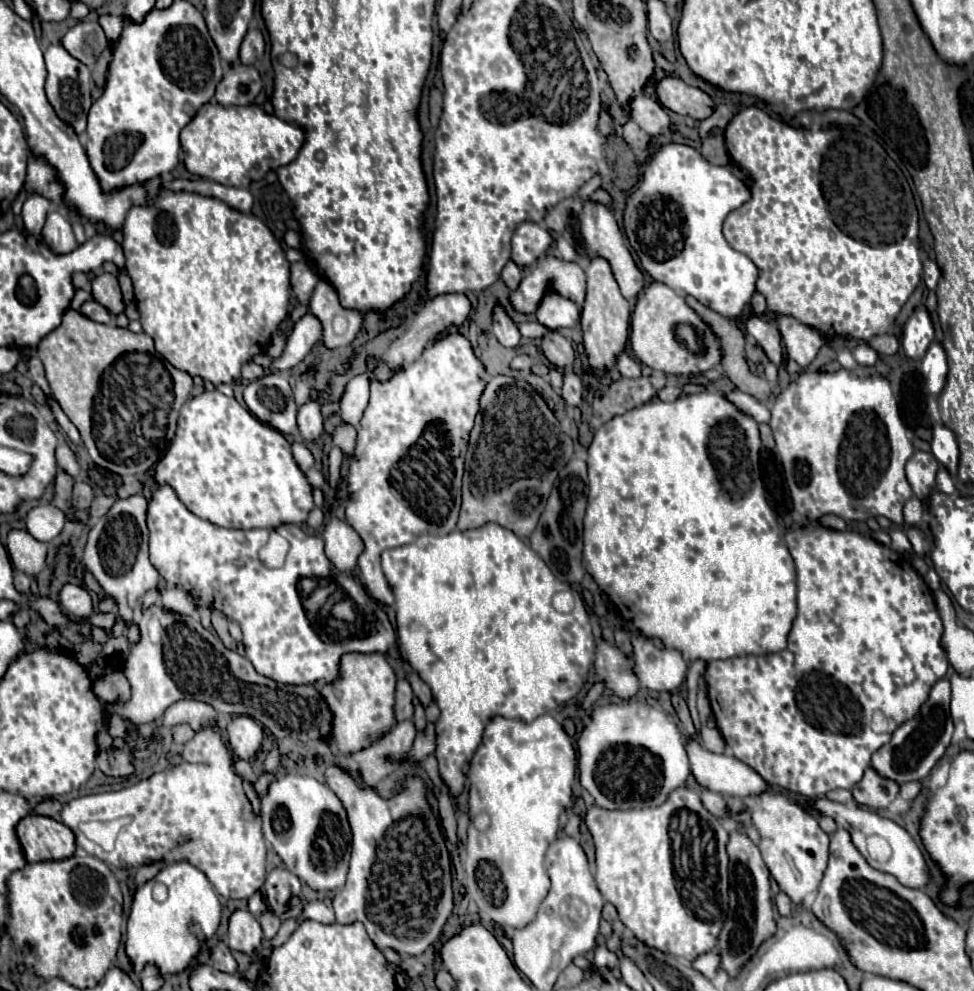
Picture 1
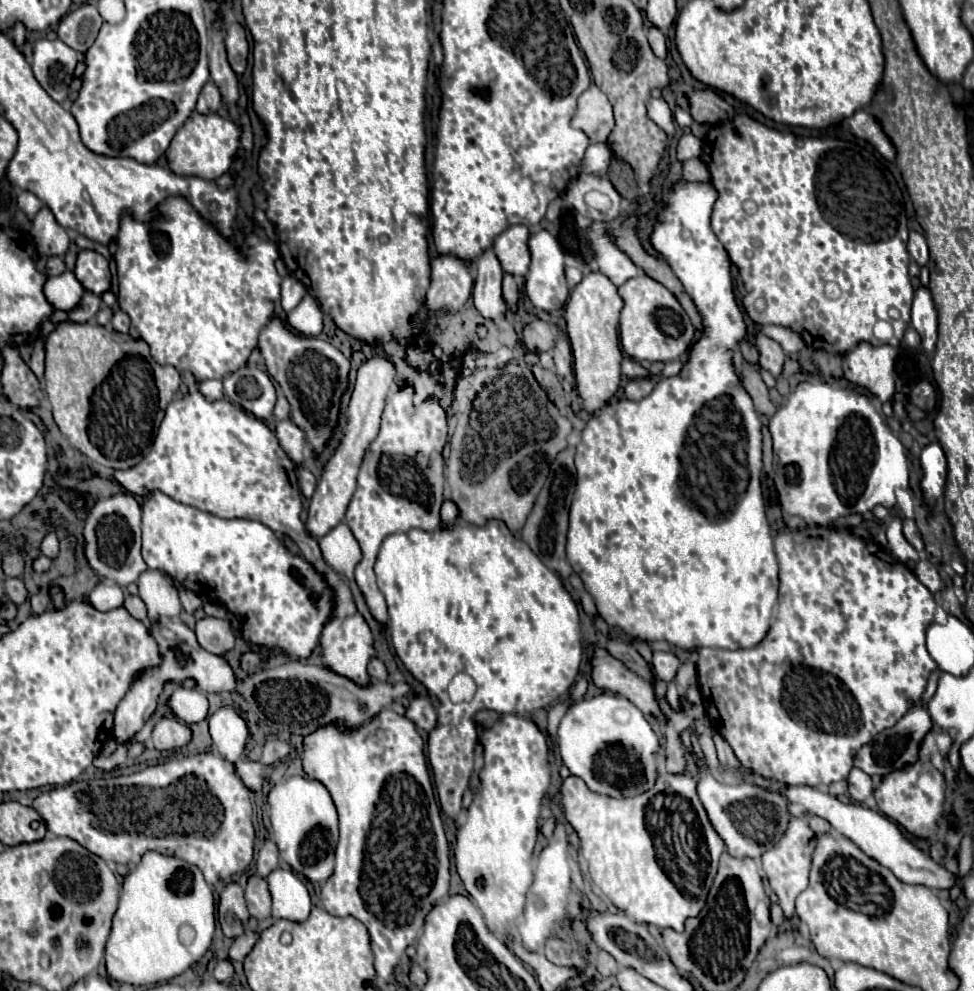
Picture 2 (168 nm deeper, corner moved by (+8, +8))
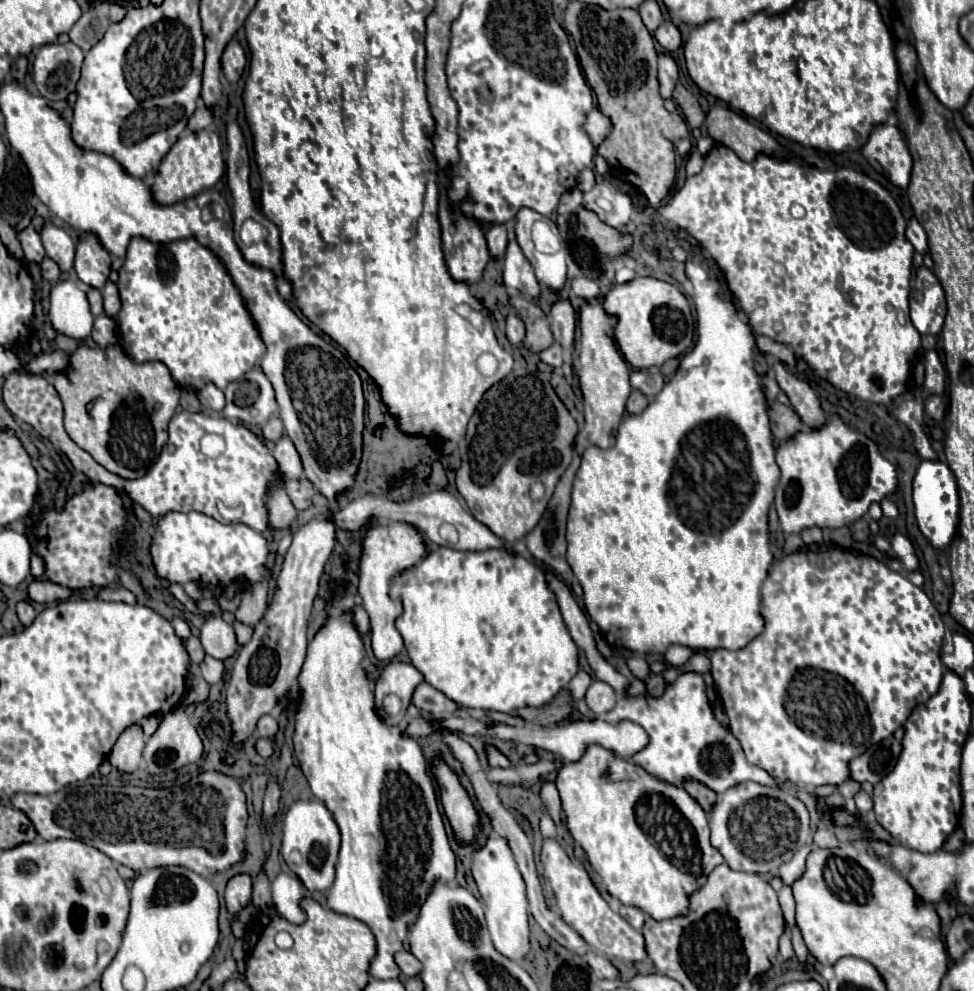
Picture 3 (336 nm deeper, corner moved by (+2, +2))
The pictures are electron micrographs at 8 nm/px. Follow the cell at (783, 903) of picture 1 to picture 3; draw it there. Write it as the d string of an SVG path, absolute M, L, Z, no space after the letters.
M789 931L783 933L781 941L779 941L779 953L783 957L783 961L789 961L793 957L793 947L791 947L791 937L789 937Z

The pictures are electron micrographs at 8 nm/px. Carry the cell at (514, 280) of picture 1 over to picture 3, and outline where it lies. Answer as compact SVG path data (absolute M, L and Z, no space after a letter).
M511 313L507 317L507 339L511 341L511 345L519 345L519 343L523 343L523 337L525 337L523 321L519 319L517 313Z

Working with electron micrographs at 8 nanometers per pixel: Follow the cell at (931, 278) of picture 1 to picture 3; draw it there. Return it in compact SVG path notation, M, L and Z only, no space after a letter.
M915 217L909 219L907 229L905 229L905 235L907 235L909 243L911 243L919 253L927 253L927 235L925 235L923 227L915 221Z

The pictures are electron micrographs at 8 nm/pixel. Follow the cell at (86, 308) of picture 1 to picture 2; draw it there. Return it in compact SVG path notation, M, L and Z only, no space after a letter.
M85 291L81 301L77 303L77 307L73 307L73 311L69 311L69 319L75 323L87 323L97 315L99 307L101 307L101 297Z

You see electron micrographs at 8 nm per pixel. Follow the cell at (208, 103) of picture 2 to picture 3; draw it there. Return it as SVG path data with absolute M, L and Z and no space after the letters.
M199 101L197 103L197 109L195 109L195 113L189 117L189 123L187 123L187 127L191 129L191 131L199 131L199 129L205 129L205 127L209 127L213 123L213 113L203 105L203 101Z

